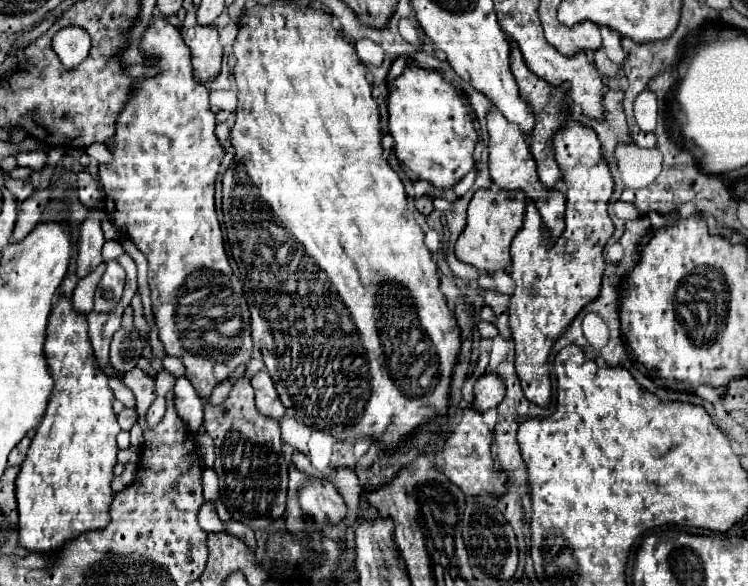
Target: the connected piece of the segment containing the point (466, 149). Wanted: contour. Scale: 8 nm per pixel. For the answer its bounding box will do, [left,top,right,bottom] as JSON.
[388,65,478,189]

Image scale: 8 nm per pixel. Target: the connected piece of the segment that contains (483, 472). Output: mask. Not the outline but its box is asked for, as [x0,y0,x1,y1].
[432,407,508,497]

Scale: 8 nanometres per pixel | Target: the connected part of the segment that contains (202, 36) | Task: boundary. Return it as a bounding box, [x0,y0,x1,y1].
[180,13,224,83]

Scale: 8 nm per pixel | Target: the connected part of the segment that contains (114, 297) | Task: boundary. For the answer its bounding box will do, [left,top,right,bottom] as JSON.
[94,261,126,311]

